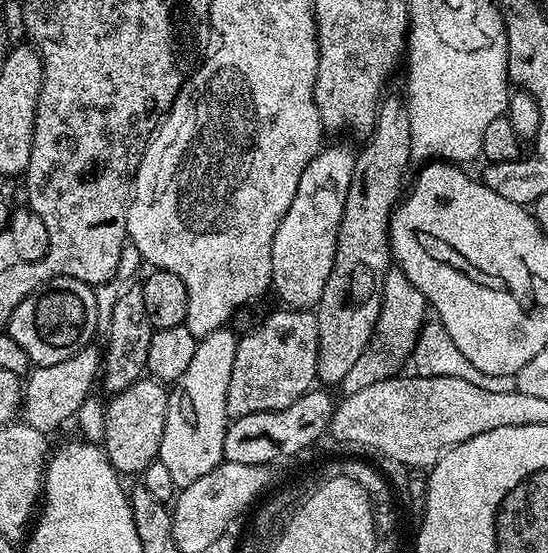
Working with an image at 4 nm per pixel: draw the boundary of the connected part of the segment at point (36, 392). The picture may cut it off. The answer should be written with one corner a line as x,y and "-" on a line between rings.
95,347
83,349
77,355
61,363
40,365
32,368
25,378
23,395
25,404
21,410
22,424
51,435
58,425
78,414
79,408
92,396
94,387
101,377
101,353

